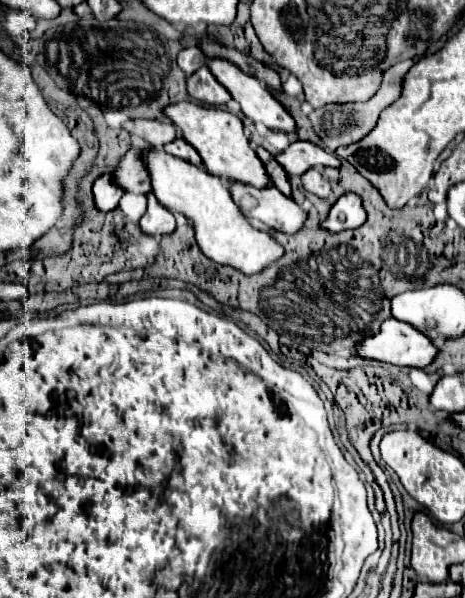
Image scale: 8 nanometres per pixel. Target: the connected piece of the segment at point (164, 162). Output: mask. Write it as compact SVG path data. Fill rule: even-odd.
M147 146L141 150L141 160L151 174L151 186L155 198L171 212L185 214L193 220L195 238L201 252L217 264L227 264L243 274L257 274L273 260L283 256L283 248L263 230L253 228L233 204L229 186L221 178L207 174L181 158L175 158L163 150Z

